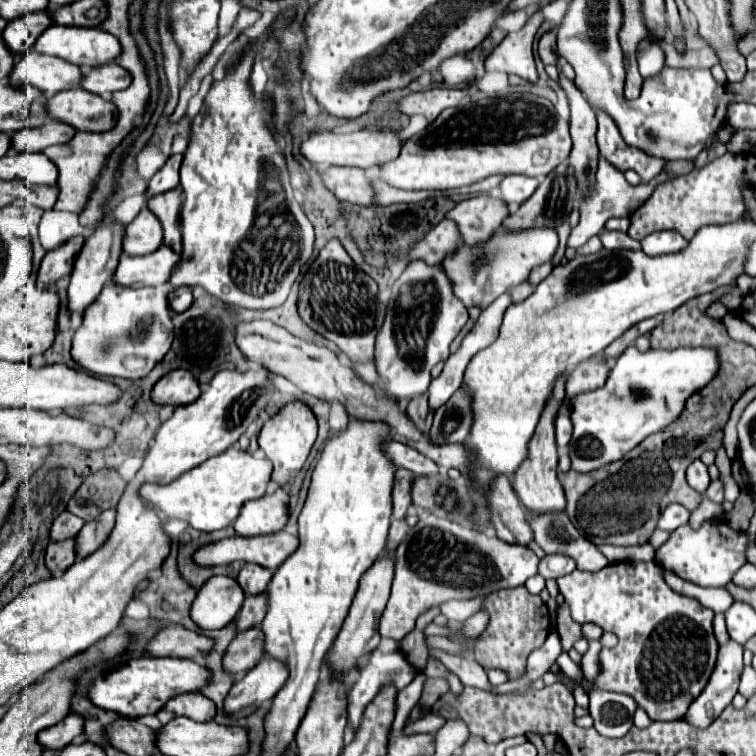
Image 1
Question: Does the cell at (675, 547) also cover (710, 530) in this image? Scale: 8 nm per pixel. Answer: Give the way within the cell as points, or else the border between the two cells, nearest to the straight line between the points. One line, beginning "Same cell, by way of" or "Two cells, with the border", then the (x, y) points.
Same cell, by way of (692, 546)

